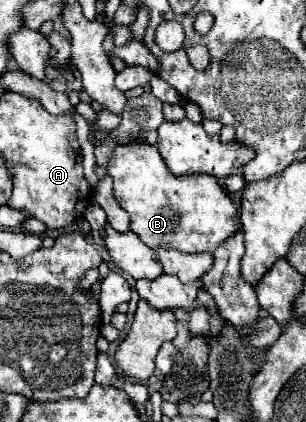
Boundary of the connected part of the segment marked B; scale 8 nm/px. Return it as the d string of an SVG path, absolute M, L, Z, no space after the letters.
M139 140L117 144L107 162L107 174L113 178L115 200L129 214L131 232L153 250L215 252L223 240L239 230L237 208L215 178L209 174L175 178L151 144Z

